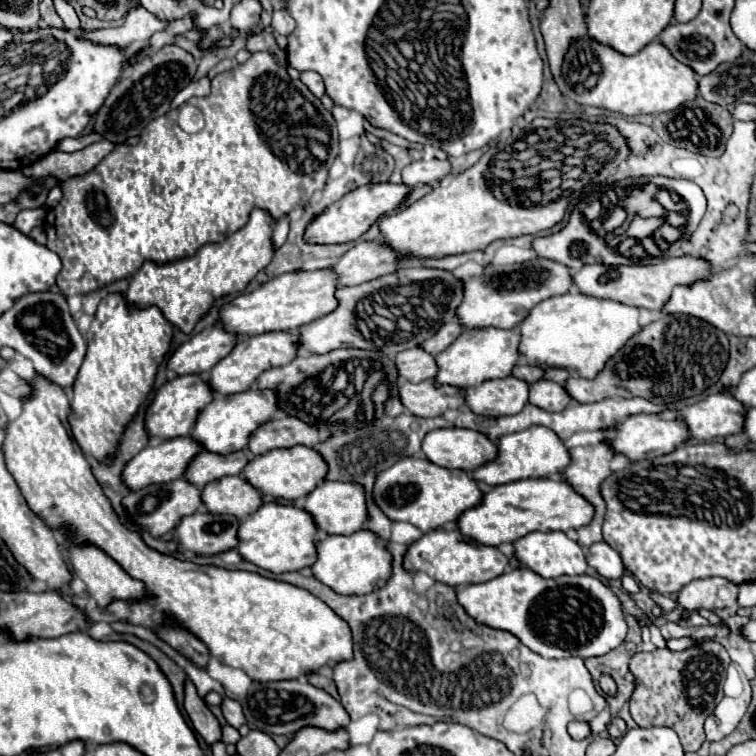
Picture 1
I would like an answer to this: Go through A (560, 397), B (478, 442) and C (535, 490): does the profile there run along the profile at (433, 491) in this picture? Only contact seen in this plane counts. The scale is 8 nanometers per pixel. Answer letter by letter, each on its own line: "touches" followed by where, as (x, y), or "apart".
A: apart
B: touches (445, 466)
C: touches (470, 508)

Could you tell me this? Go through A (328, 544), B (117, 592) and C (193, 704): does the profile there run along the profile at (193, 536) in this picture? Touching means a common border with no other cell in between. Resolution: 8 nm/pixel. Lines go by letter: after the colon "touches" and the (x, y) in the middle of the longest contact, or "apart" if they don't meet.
A: apart
B: apart
C: apart

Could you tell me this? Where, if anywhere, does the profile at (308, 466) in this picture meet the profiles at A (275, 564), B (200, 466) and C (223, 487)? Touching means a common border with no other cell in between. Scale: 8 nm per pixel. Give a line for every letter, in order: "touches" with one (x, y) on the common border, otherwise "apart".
A: touches (284, 501)
B: touches (246, 464)
C: touches (253, 485)

